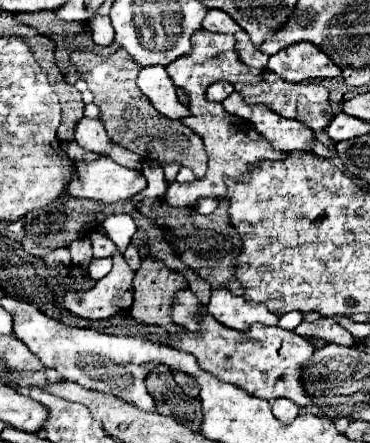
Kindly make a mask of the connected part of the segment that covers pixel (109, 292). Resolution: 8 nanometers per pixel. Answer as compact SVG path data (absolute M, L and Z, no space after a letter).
M102 232L92 234L92 248L94 248L96 258L112 256L114 268L102 280L97 281L92 290L88 290L88 292L68 292L64 296L64 304L76 316L82 316L82 318L88 318L88 320L102 320L102 318L110 318L110 316L114 316L118 312L124 312L124 310L128 310L132 306L132 300L134 300L132 298L134 296L134 288L132 288L134 270L128 266L124 256L114 248L114 244Z

